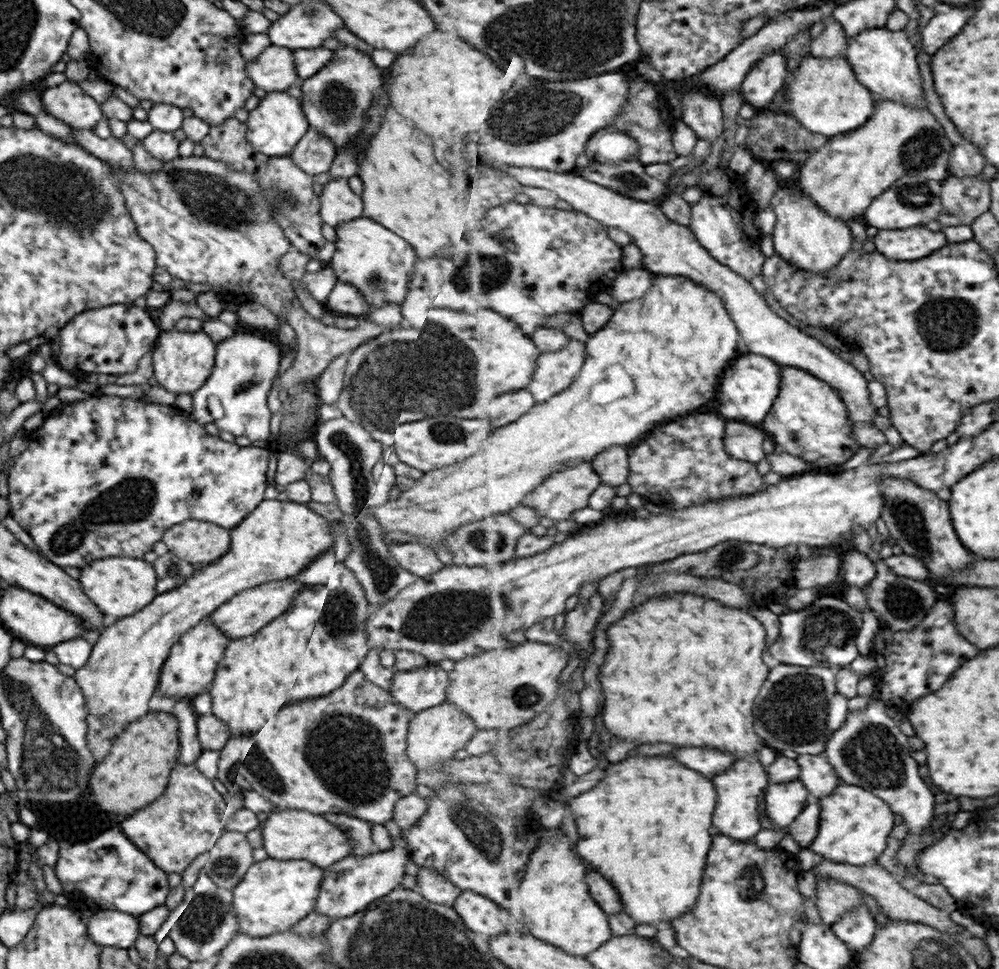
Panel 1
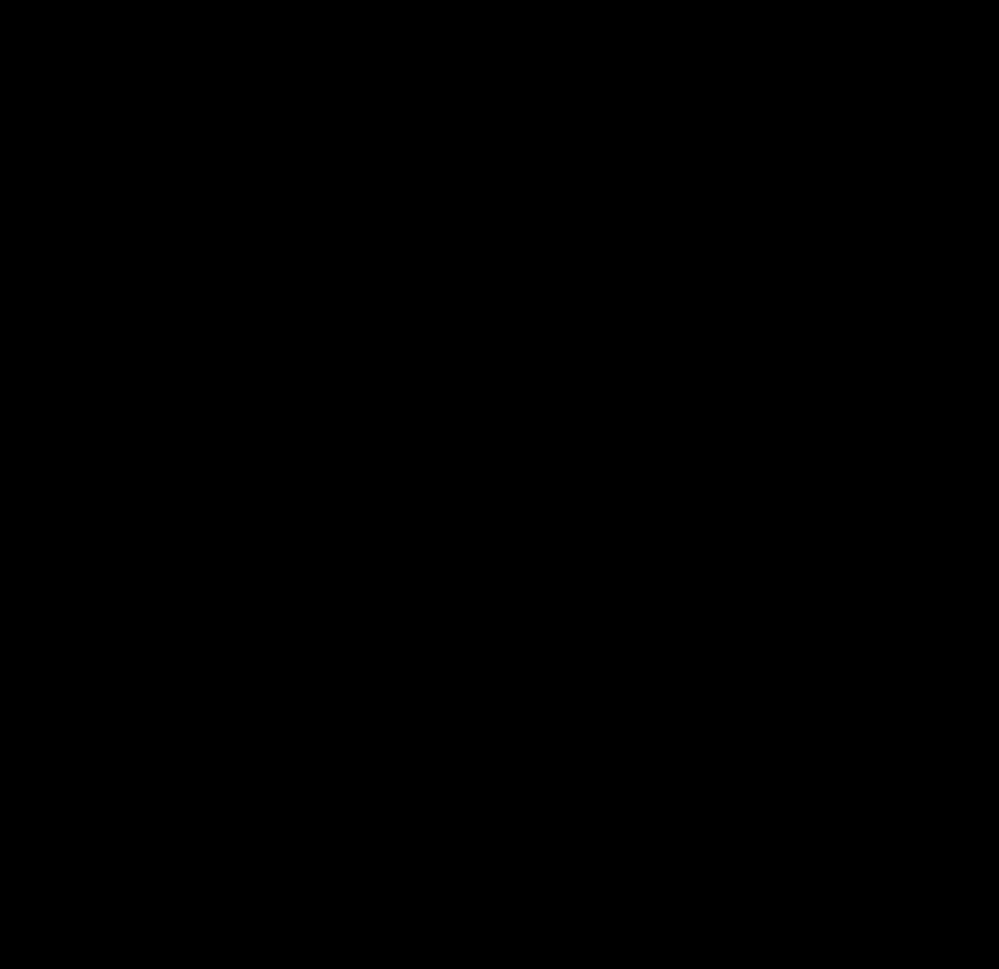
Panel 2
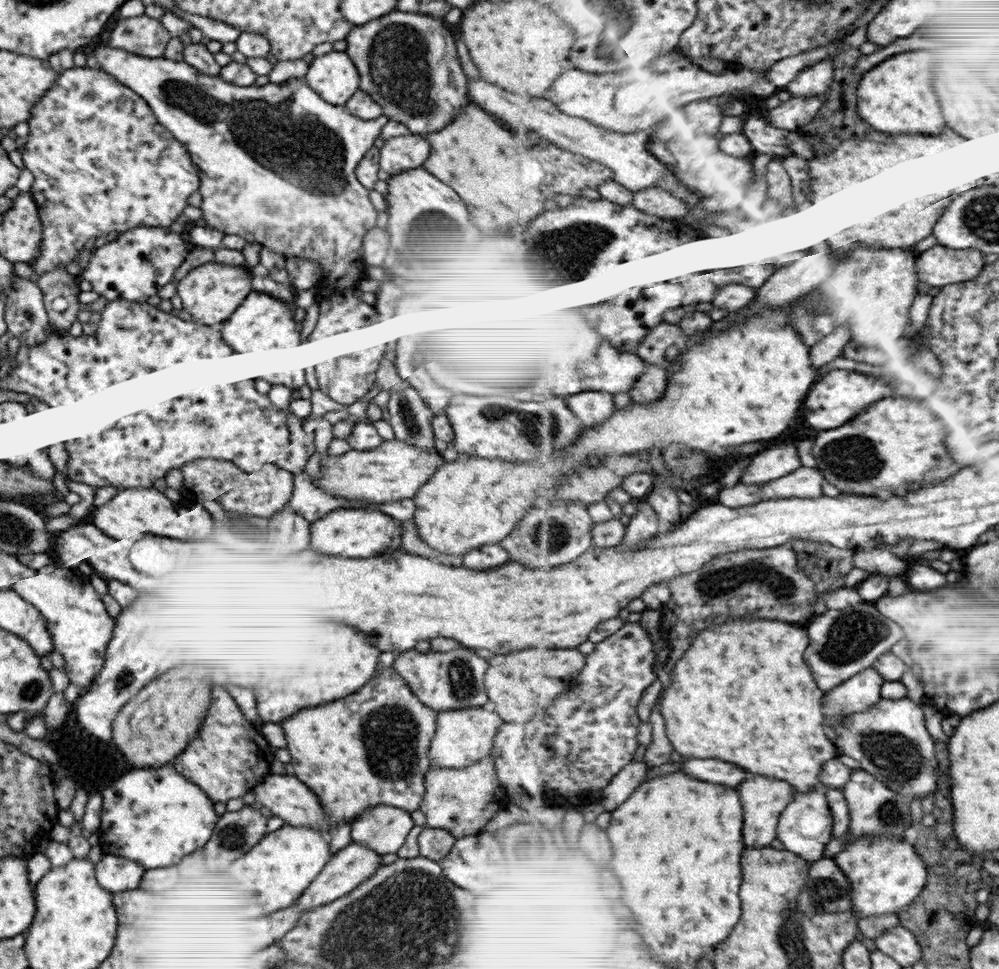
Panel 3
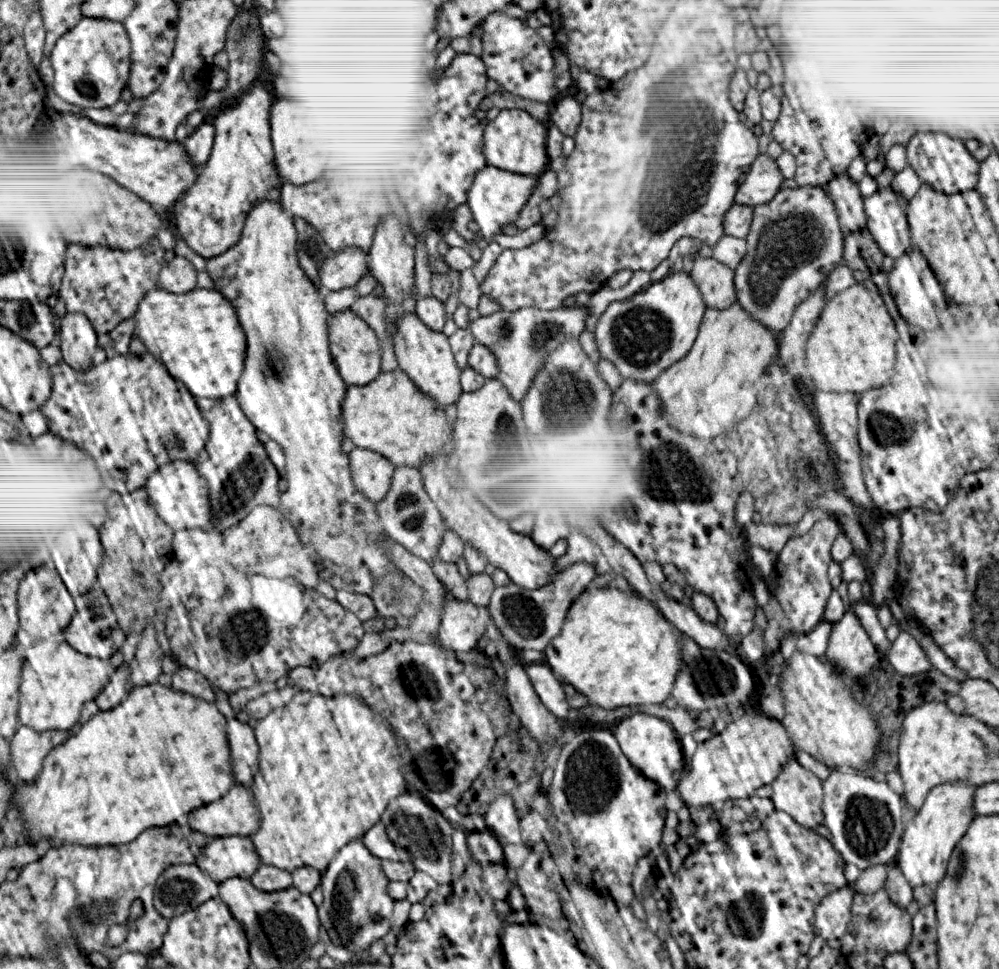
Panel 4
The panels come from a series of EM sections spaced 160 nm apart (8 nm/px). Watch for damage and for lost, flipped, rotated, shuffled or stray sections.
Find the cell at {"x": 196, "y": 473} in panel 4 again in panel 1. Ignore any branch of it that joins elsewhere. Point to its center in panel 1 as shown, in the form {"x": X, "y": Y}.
{"x": 435, "y": 734}

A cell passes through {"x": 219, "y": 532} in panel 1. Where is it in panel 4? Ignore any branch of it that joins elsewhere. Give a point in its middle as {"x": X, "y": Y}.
{"x": 345, "y": 206}

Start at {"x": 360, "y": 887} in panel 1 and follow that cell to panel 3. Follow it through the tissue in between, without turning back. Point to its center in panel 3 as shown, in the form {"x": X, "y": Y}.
{"x": 349, "y": 868}

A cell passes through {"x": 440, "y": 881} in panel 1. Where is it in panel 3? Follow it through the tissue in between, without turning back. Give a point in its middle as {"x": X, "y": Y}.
{"x": 434, "y": 843}

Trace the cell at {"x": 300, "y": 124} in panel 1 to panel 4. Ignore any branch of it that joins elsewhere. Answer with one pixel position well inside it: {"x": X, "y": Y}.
{"x": 763, "y": 180}

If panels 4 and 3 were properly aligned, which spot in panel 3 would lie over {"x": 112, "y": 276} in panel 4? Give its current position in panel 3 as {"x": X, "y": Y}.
{"x": 218, "y": 735}

